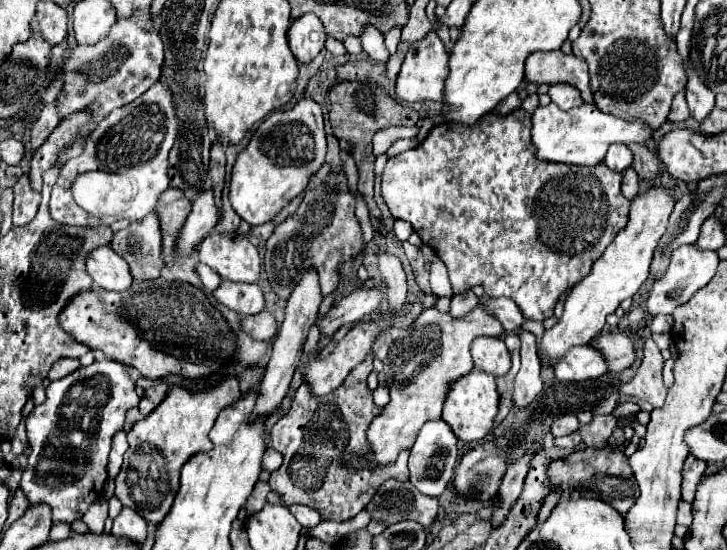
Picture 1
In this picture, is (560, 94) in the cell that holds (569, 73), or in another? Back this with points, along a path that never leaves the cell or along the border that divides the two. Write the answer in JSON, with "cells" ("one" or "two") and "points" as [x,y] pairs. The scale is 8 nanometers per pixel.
{"cells":"two","points":[[551,85],[565,83],[566,85],[574,86],[581,93],[581,98],[584,103]]}

